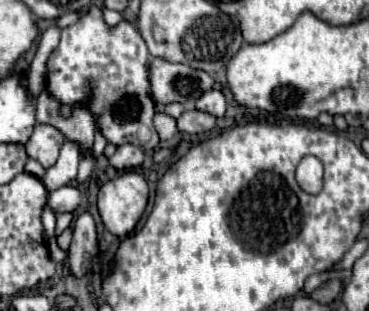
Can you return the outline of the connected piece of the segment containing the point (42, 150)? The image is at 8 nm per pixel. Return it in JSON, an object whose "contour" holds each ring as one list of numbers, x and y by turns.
{"contour":[[35,124,31,138,27,140,25,148,27,154,41,162,43,168,51,168,59,156,59,150,65,142,65,136,61,130,57,130,55,126,49,124]]}

